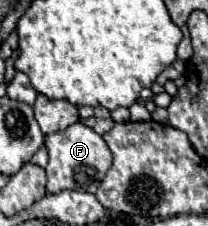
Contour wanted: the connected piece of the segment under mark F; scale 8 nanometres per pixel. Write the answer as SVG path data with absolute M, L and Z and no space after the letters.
M82 122L72 124L64 132L54 132L52 136L46 136L46 148L50 154L46 166L46 174L48 174L46 192L50 194L56 194L66 188L94 194L100 182L104 180L108 168L112 166L112 152L108 144L104 144L104 138Z

